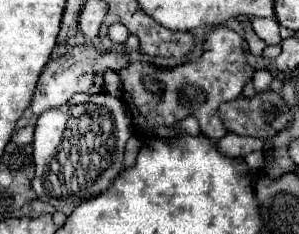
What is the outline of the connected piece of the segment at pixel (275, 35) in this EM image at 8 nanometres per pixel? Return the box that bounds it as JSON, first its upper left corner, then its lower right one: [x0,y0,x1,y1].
[254,17,280,45]

